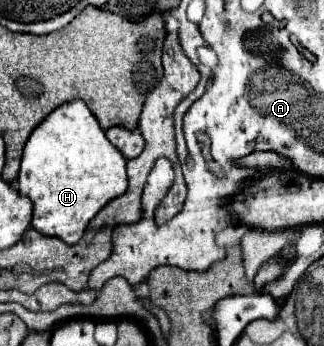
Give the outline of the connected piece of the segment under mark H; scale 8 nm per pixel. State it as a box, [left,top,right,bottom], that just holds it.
[19,100,127,244]

